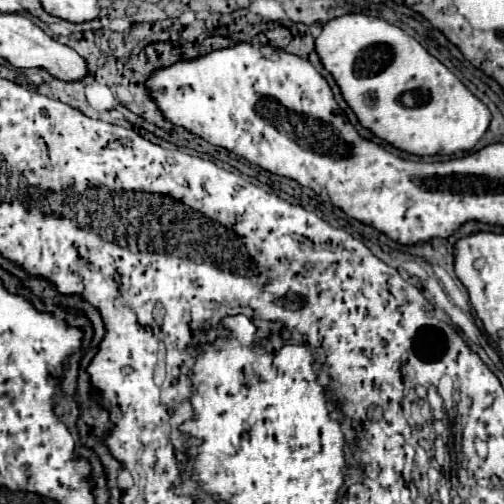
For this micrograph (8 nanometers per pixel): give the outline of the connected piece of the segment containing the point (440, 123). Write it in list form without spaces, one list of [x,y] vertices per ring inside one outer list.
[[[359,13],[335,17],[323,25],[321,35],[315,39],[315,51],[359,123],[399,151],[419,157],[471,151],[491,123],[489,109],[439,59],[429,55],[419,41],[383,19],[369,19]]]

